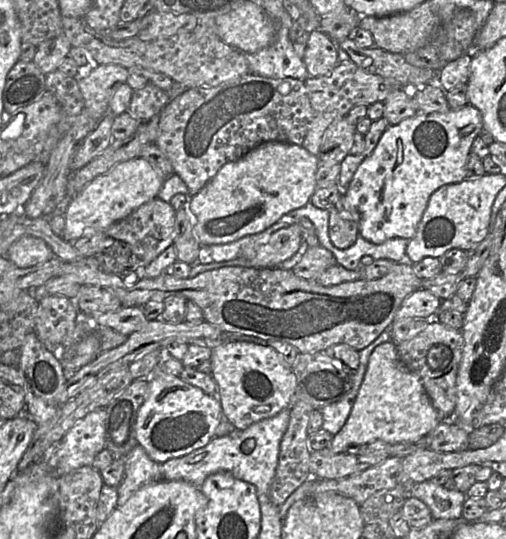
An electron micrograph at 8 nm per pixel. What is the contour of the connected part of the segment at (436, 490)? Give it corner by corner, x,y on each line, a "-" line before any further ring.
431,480
411,485
409,497
424,502
430,509
433,519
462,519
462,507
466,494
449,490
444,485
436,485

